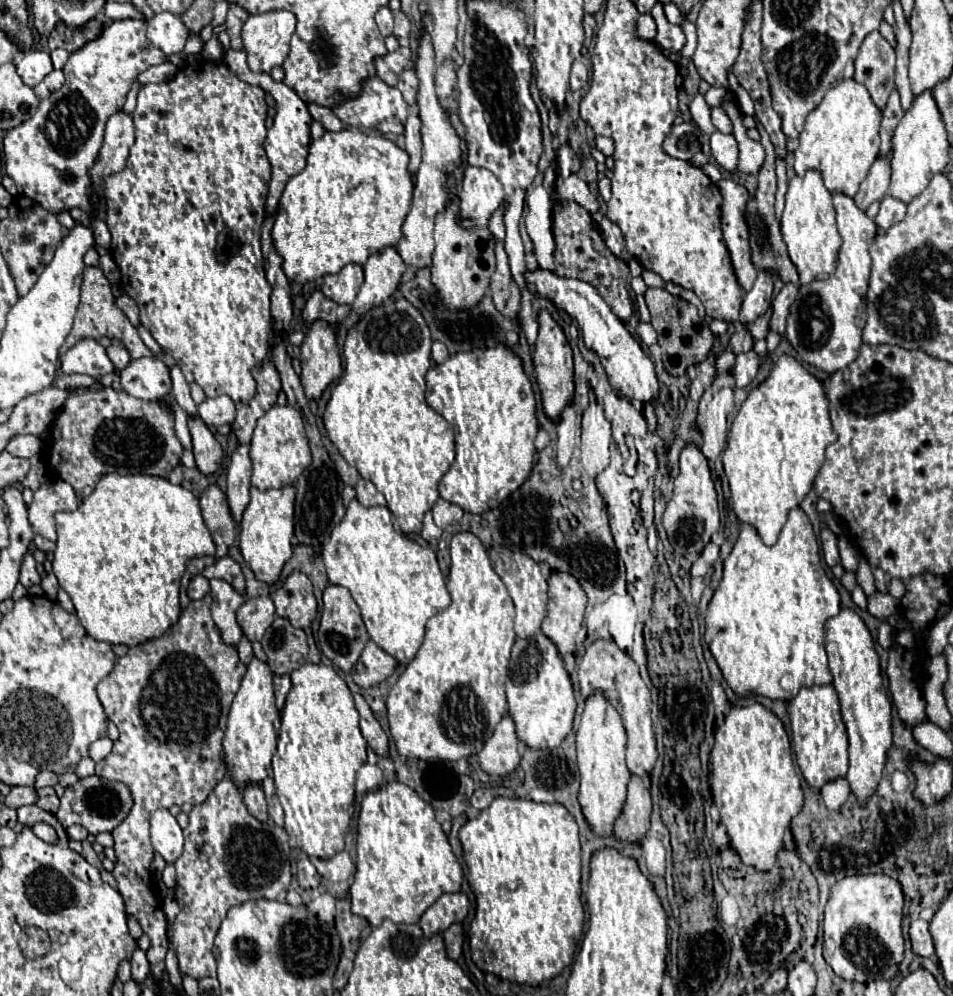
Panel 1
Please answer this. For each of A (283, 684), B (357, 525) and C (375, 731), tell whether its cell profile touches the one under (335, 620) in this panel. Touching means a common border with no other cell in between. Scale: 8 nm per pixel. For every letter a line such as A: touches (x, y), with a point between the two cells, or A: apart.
A: apart
B: touches (356, 605)
C: apart

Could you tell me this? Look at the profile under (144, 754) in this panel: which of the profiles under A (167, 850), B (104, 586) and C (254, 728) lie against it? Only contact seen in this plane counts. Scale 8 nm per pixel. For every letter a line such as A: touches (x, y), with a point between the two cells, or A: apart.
A: touches (156, 810)
B: touches (159, 635)
C: touches (227, 719)

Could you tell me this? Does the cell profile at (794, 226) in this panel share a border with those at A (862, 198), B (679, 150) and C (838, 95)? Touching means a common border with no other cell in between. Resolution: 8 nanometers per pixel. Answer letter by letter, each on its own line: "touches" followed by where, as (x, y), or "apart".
A: apart
B: apart
C: touches (821, 176)

